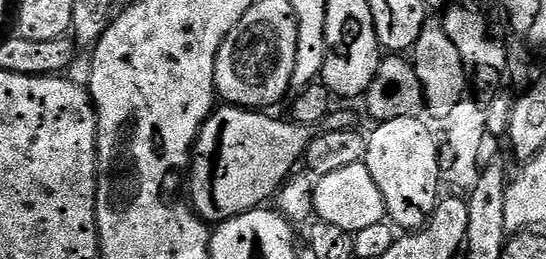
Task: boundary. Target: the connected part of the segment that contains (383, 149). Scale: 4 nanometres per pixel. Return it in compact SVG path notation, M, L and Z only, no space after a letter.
M419 117L403 118L379 123L373 134L367 135L368 150L364 153L366 168L370 168L370 176L374 176L374 184L378 184L378 192L382 192L382 200L387 217L392 218L401 231L420 231L431 219L438 201L438 186L441 182L438 152L429 123L420 122Z

